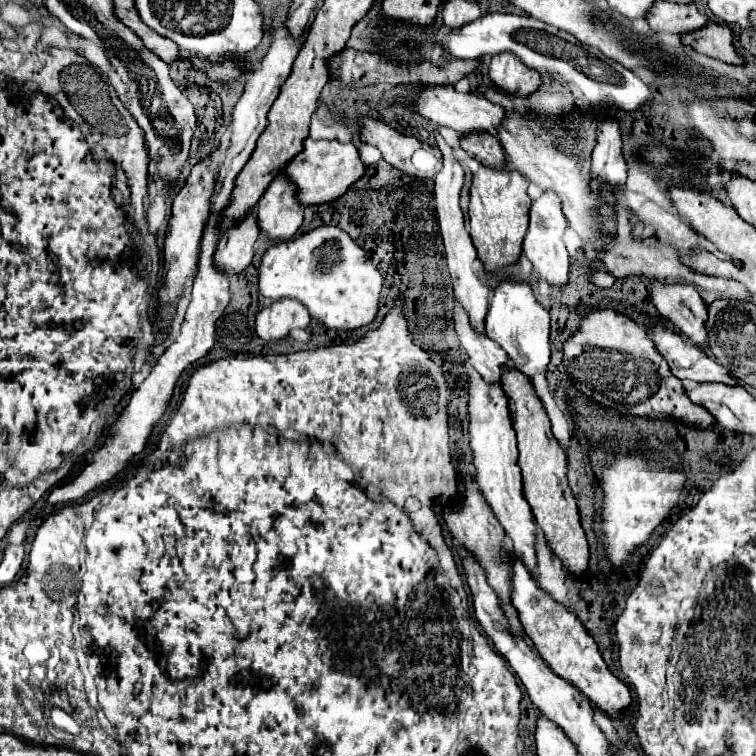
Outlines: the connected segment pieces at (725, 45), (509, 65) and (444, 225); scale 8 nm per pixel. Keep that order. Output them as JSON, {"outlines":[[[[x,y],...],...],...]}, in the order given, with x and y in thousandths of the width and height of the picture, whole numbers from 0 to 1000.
{"outlines":[[[[935,30],[933,36],[927,36],[922,41],[903,44],[901,57],[914,60],[922,70],[946,75],[946,78],[967,83],[967,86],[980,86],[983,83],[983,78],[975,73],[972,62],[970,62],[970,44],[959,33]]],[[[673,67],[649,75],[647,102],[660,118],[684,128],[697,128],[716,112],[713,94],[694,89],[694,83],[689,83],[689,78],[679,75]]],[[[581,192],[583,200],[591,202],[591,208],[597,210],[586,210],[586,224],[575,231],[575,274],[578,274],[578,284],[581,284],[581,300],[583,300],[583,311],[589,319],[589,335],[591,335],[591,353],[594,353],[594,364],[599,372],[599,382],[604,396],[612,401],[612,406],[620,411],[623,427],[628,430],[631,438],[642,435],[642,417],[644,417],[644,393],[647,393],[647,380],[644,374],[631,364],[628,358],[628,345],[634,343],[631,329],[626,327],[623,311],[612,298],[612,282],[607,274],[607,255],[612,247],[612,224],[607,218],[604,210],[599,210],[599,197],[594,192]]]]}

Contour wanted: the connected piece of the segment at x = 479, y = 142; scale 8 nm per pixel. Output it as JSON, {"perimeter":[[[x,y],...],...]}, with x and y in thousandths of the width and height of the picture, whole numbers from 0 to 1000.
{"perimeter":[[[649,176],[618,179],[615,184],[610,184],[610,194],[612,194],[612,200],[618,200],[618,205],[623,205],[626,210],[631,210],[634,216],[639,216],[644,221],[663,224],[671,218],[668,205],[665,205],[665,194]]]}

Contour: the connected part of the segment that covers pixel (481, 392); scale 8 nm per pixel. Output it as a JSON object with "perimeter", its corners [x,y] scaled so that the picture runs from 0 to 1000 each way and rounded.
{"perimeter":[[[612,478],[612,485],[620,496],[620,589],[626,594],[631,639],[655,684],[679,716],[679,729],[689,734],[694,747],[708,758],[708,692],[702,671],[692,655],[689,623],[684,615],[684,583],[671,541],[671,525],[663,507],[642,507],[618,478]]]}

